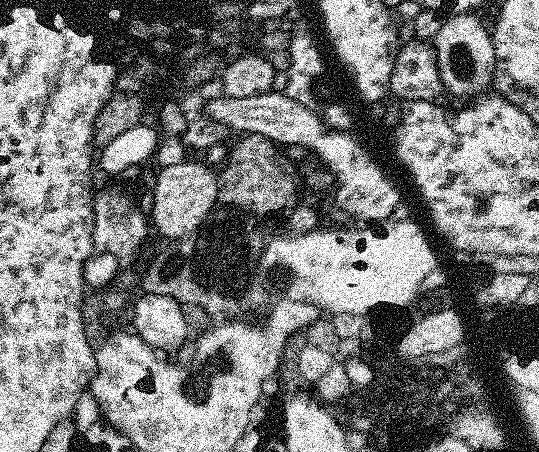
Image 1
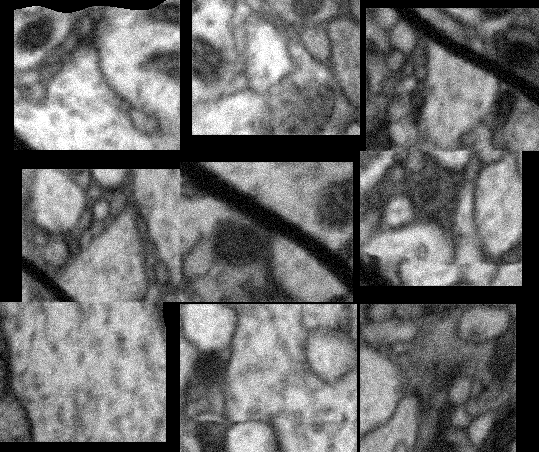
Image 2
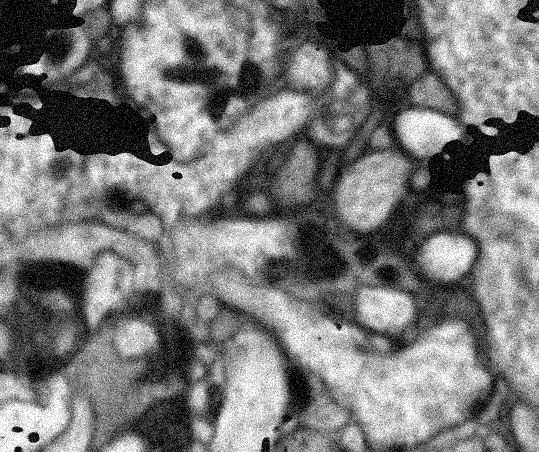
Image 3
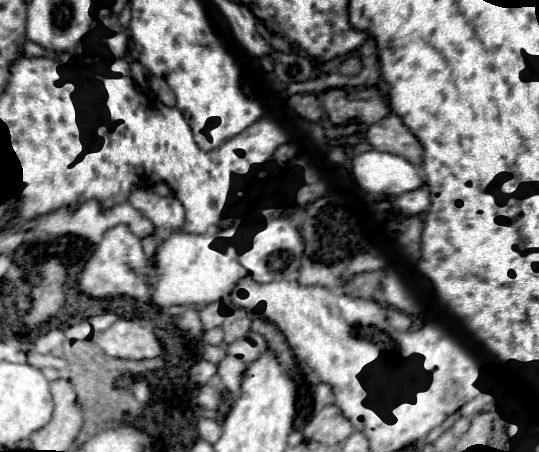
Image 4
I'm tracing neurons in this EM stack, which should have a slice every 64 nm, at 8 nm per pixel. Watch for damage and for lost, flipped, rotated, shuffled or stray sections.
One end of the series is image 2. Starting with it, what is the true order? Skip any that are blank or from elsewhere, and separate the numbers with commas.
2, 3, 4, 1

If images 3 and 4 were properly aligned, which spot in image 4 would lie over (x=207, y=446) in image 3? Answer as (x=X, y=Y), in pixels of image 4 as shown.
(x=215, y=448)

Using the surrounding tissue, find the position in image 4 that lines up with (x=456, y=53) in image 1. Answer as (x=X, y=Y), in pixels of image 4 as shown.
(x=65, y=12)

